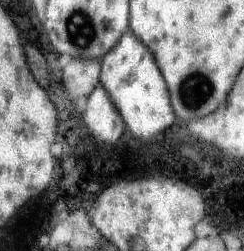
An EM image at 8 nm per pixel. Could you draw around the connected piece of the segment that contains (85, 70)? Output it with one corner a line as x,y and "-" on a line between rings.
71,58
63,67
62,81
72,99
88,97
99,84
101,64
98,60

